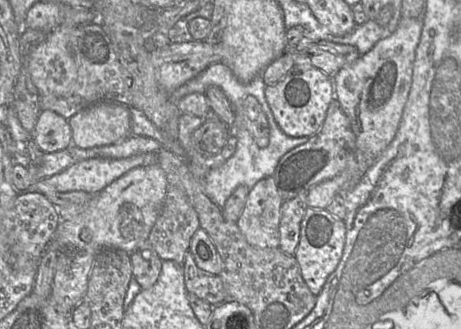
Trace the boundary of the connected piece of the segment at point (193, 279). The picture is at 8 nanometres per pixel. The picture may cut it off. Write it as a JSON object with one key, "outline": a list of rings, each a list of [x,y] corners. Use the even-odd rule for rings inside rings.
{"outline":[[[189,251],[185,254],[183,272],[185,286],[189,293],[212,306],[227,302],[227,293],[221,276],[199,269]]]}

